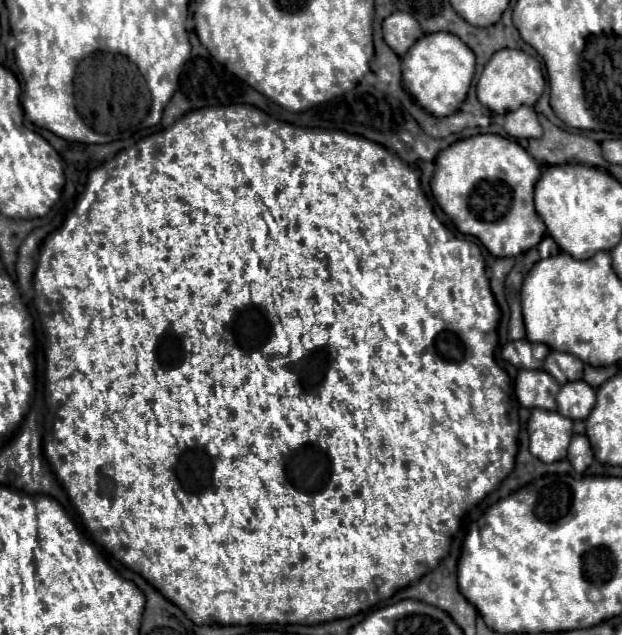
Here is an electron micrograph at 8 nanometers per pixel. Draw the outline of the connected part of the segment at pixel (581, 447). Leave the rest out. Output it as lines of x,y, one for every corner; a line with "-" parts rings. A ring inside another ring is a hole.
574,435
574,441
568,449
568,461
572,463
576,473
584,473
592,465
594,453
590,449
590,443
586,441
586,435

